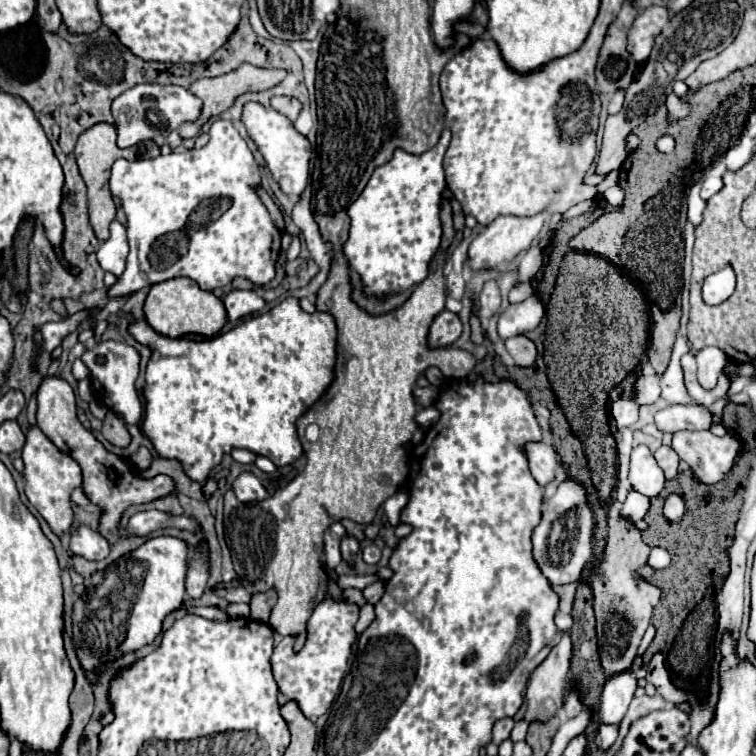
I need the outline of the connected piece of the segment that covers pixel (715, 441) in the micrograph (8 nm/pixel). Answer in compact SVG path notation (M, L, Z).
M679 431L673 435L673 449L695 471L701 483L721 481L735 463L739 439L731 433L717 437L711 431Z

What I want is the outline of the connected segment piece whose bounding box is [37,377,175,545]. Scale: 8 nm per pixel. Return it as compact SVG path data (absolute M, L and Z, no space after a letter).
M59 377L43 379L37 391L37 425L53 441L53 445L59 447L59 451L71 455L81 465L83 491L93 505L101 507L99 533L111 545L115 545L121 539L119 525L127 507L139 505L139 503L151 503L175 493L175 481L169 475L155 475L153 479L143 479L141 473L135 471L129 459L107 451L103 443L95 439L95 435L89 429L85 429L77 419L75 393L71 385Z

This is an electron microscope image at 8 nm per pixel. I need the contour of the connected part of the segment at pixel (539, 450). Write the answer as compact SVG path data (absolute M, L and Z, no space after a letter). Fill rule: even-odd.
M541 441L541 443L529 443L525 447L525 453L527 453L527 459L529 459L531 475L537 479L537 483L541 487L551 483L555 479L555 467L557 467L553 449L547 443Z

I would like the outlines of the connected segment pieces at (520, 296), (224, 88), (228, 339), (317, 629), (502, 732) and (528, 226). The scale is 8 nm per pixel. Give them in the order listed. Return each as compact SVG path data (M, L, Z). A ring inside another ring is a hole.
M521 283L510 290L508 300L512 304L518 304L531 296L532 293L533 288L530 283Z
M245 63L245 65L241 65L239 69L235 69L235 71L227 73L227 75L213 77L213 79L197 79L197 81L191 85L189 91L191 91L193 95L197 95L197 97L203 101L203 111L201 111L201 117L199 117L197 121L193 121L193 123L183 123L183 125L179 127L179 135L181 135L183 139L197 137L199 131L201 131L201 127L203 127L211 117L217 117L219 113L227 111L227 109L235 103L235 99L237 99L239 95L243 95L243 93L259 93L259 91L265 91L265 89L271 89L271 87L279 85L279 83L285 79L285 75L287 75L287 71L283 71L283 69L261 69L261 67L255 67L255 65Z
M287 297L271 311L251 317L231 331L203 341L159 337L145 321L131 323L131 333L137 341L147 343L153 351L147 365L145 387L141 391L145 397L141 429L157 455L165 459L177 459L189 479L197 483L207 481L211 469L217 467L223 461L223 455L231 453L233 449L249 449L255 455L269 457L279 467L293 463L301 455L301 441L295 423L311 409L311 403L315 403L315 399L327 391L327 383L335 379L335 375L331 375L331 367L335 367L337 339L333 315L319 311L313 315L305 313L299 307L299 299ZM305 352L313 353L311 363L305 363Z
M327 597L323 603L317 605L311 619L307 621L305 647L299 653L293 653L291 637L283 637L283 641L273 651L271 667L273 667L275 681L279 685L279 691L287 699L297 699L299 709L309 719L323 715L333 703L335 695L339 693L339 687L341 687L341 681L343 681L343 675L347 671L347 663L351 657L351 647L357 639L357 633L353 631L357 615L359 615L357 605L347 603L347 601L335 603L331 597Z
M505 719L505 721L497 721L495 723L495 727L493 727L493 743L501 743L501 741L505 741L505 739L509 739L509 733L511 733L511 729L513 729L513 725L515 725L515 721L513 719Z
M539 213L535 217L511 217L511 215L505 215L505 217L499 217L495 219L491 225L487 225L469 245L469 253L467 253L467 265L469 269L473 271L481 271L481 269L497 269L501 267L503 263L509 263L513 261L523 249L527 251L533 243L533 239L539 237L541 229L545 227L549 215L545 213Z

